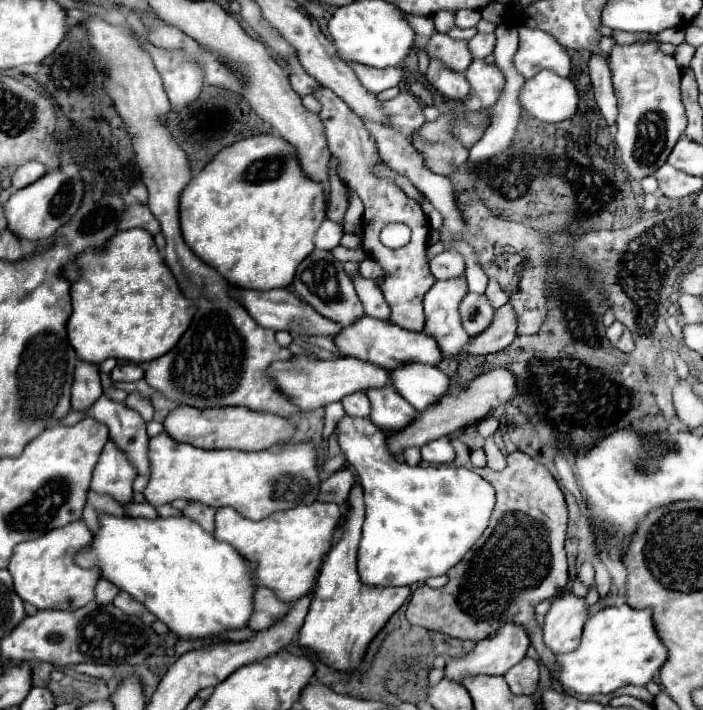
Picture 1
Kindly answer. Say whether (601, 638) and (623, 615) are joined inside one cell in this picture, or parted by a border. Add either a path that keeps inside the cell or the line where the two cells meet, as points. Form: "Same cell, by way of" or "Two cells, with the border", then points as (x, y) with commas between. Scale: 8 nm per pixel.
Same cell, by way of (614, 630)

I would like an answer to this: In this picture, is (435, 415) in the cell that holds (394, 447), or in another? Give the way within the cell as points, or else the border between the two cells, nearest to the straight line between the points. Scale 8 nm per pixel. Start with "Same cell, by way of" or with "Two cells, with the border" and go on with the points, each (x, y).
Same cell, by way of (413, 430)

